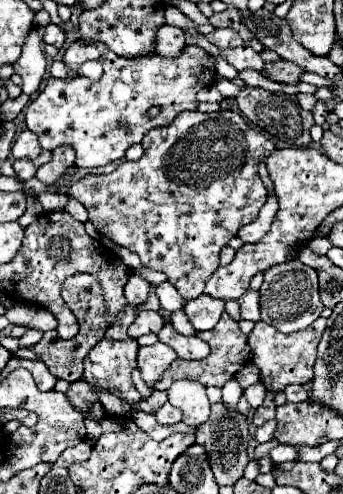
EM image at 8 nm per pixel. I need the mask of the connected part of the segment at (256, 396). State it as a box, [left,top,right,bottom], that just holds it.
[244,383,266,407]

